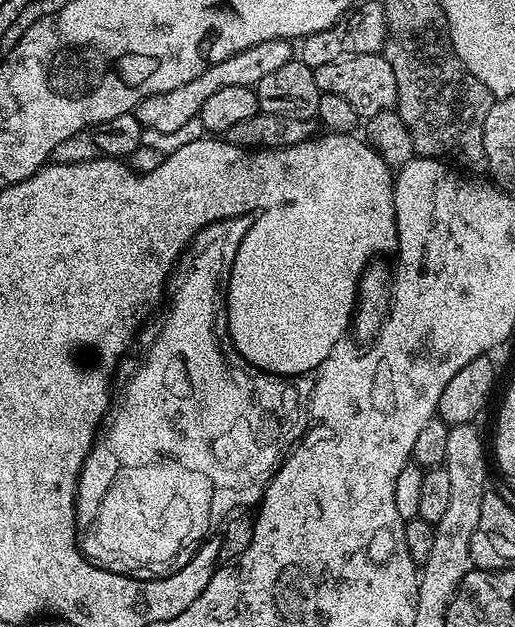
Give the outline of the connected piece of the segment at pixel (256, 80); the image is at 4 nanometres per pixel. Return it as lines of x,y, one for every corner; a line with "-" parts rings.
284,38
268,40
264,44
252,44
252,48
244,48
244,52
236,52
228,60
220,60
220,64
212,64
196,80
188,80
188,84
180,84
180,88
172,88
172,92
160,92
156,96
148,96
140,100
140,104
132,113
139,121
143,130
151,129
157,132
173,132
183,127
188,120
198,117
200,108
213,94
220,92
220,88
257,88
264,76
279,70
283,64
295,61
296,50

